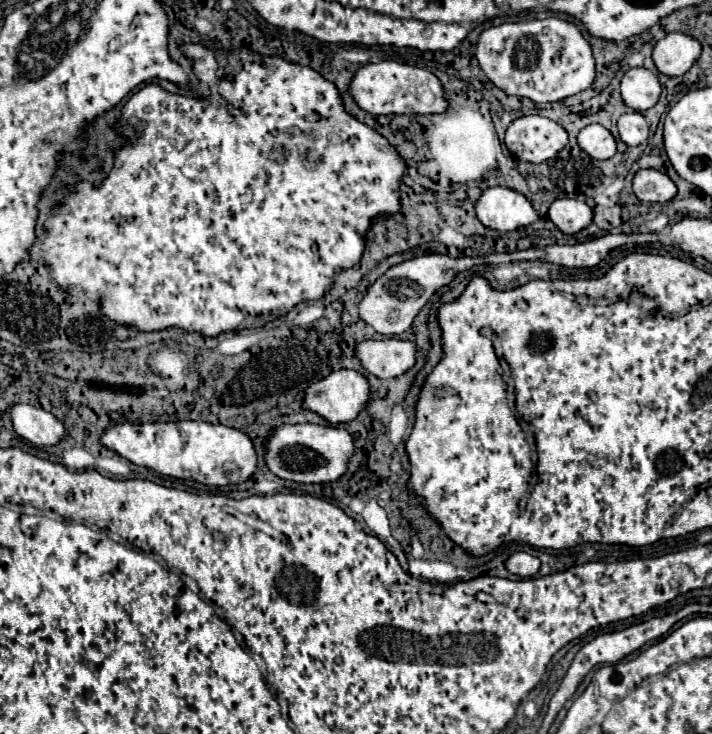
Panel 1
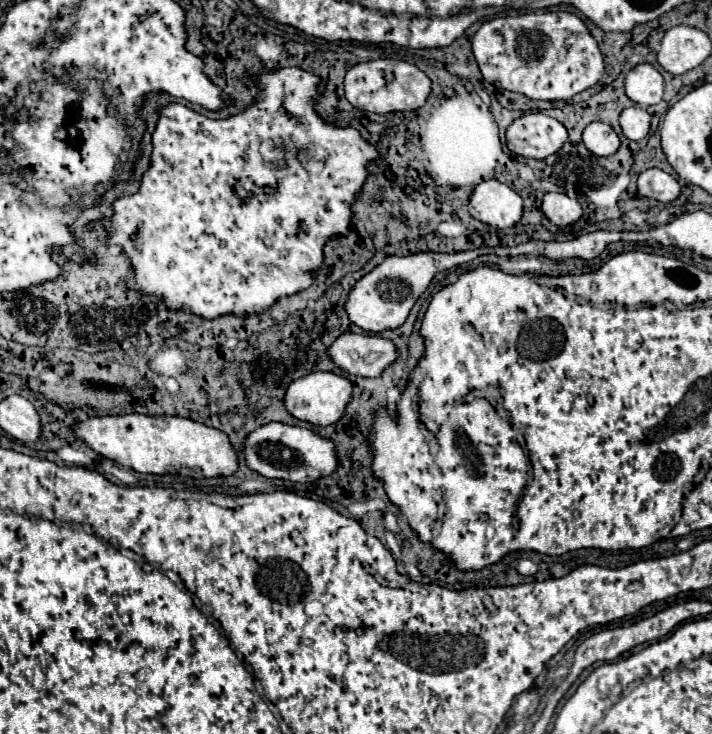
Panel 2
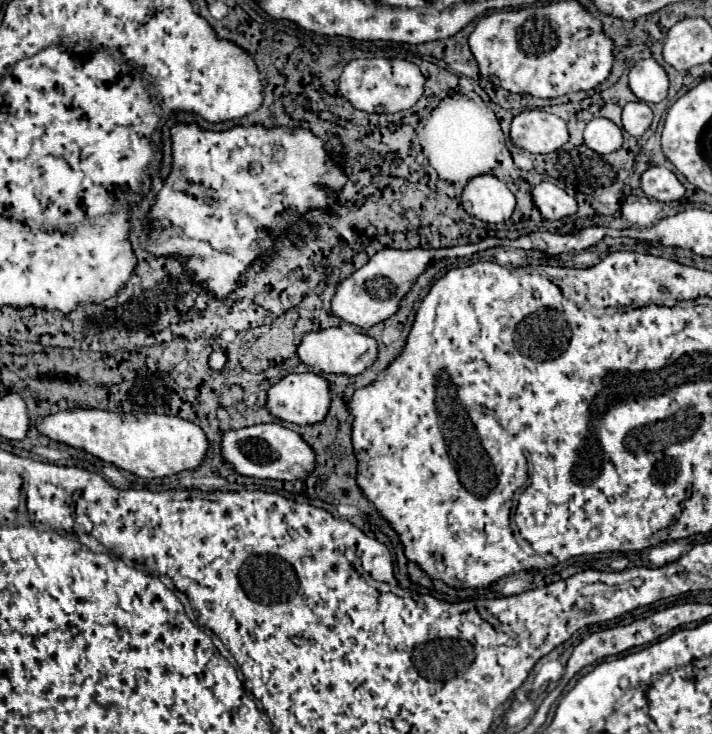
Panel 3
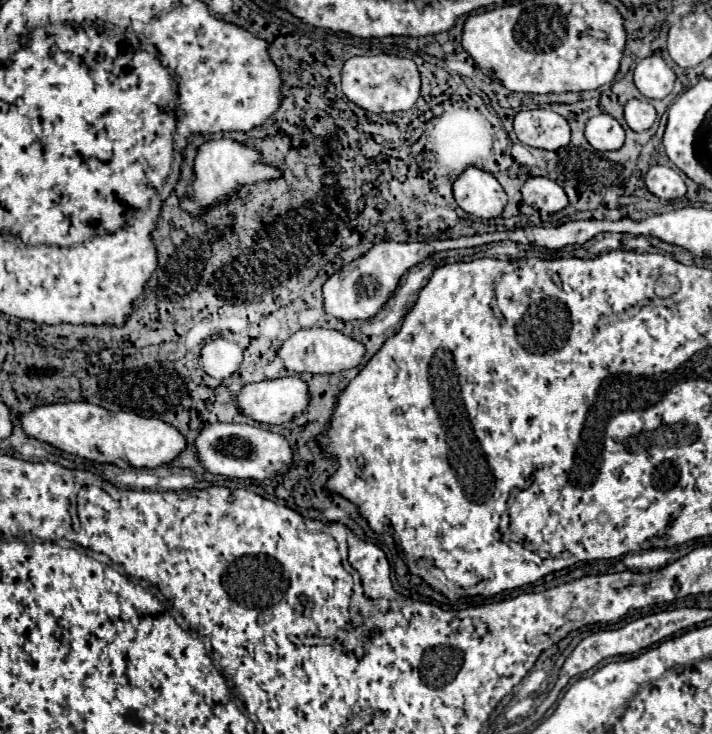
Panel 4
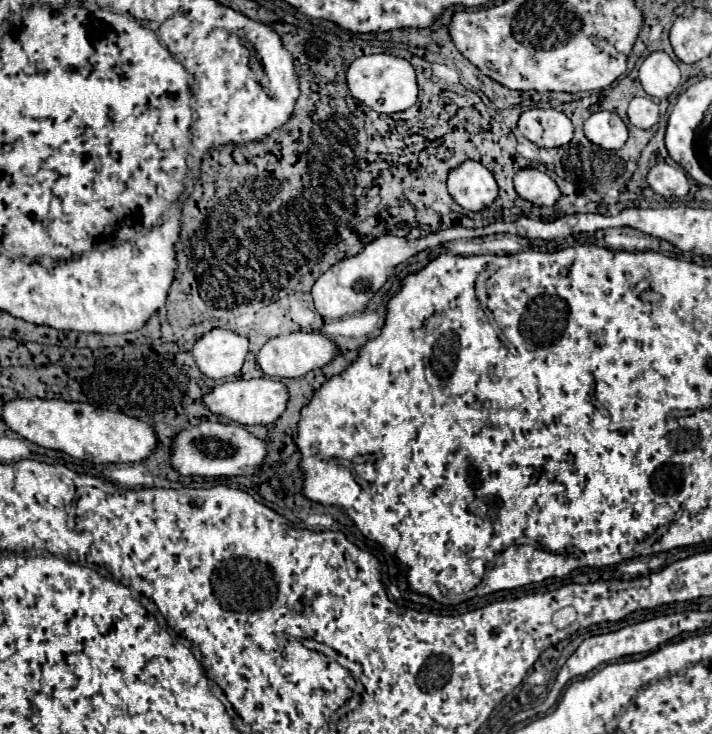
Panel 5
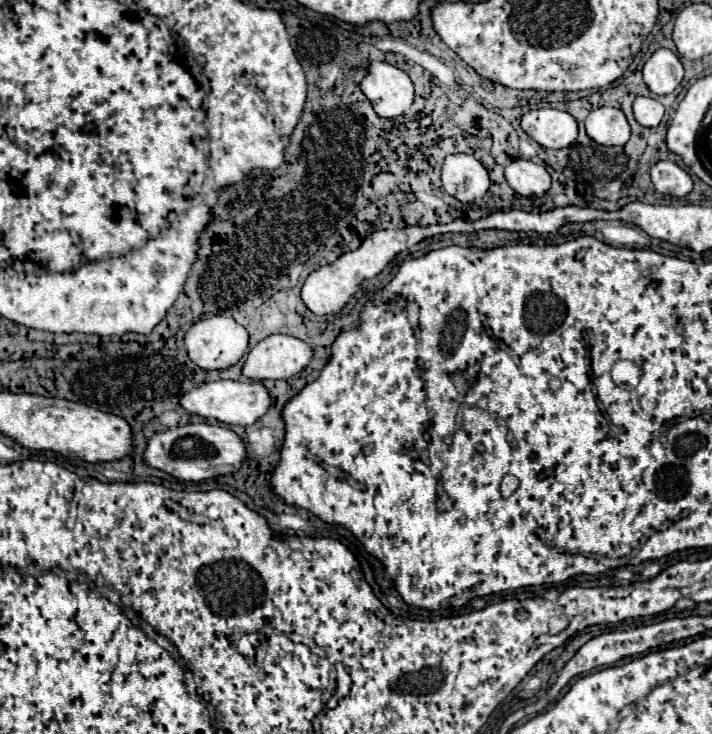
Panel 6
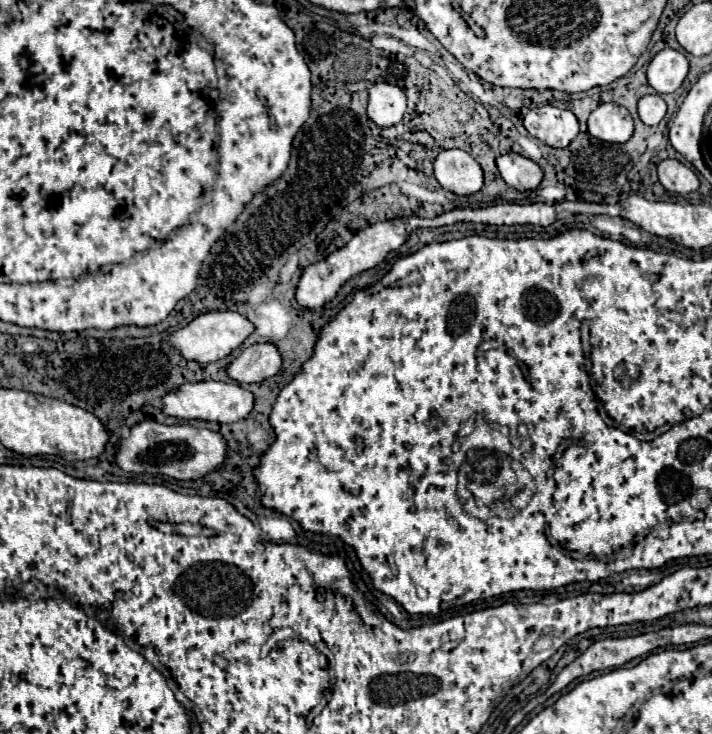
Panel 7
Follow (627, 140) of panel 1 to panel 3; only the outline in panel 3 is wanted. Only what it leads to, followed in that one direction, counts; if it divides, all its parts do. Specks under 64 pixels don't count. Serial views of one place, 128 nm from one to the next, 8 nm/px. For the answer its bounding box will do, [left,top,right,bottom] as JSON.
[622,102,652,136]

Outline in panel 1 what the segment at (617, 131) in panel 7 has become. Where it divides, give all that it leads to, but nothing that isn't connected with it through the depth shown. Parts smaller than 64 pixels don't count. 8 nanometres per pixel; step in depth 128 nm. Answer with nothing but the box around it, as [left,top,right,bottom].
[578,124,616,160]

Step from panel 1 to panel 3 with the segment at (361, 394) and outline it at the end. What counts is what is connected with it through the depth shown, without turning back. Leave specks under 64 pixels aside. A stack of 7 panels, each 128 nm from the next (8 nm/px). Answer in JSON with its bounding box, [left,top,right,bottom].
[266,372,328,424]

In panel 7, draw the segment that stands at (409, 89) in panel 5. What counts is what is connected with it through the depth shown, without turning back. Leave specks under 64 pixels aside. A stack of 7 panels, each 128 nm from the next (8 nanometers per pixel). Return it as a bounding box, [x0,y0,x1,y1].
[368,84,406,128]

